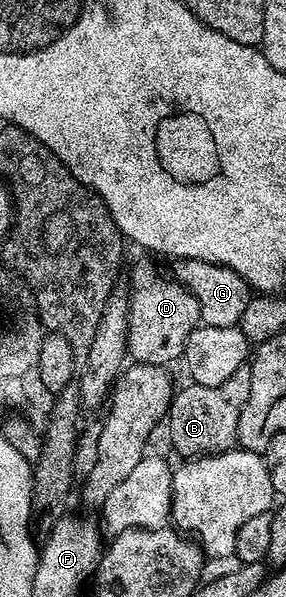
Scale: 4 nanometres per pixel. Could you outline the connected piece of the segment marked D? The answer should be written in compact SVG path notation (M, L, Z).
M144 277L130 303L126 349L136 363L166 367L183 358L190 334L202 323L200 305L196 297L176 278L158 279L153 283Z

